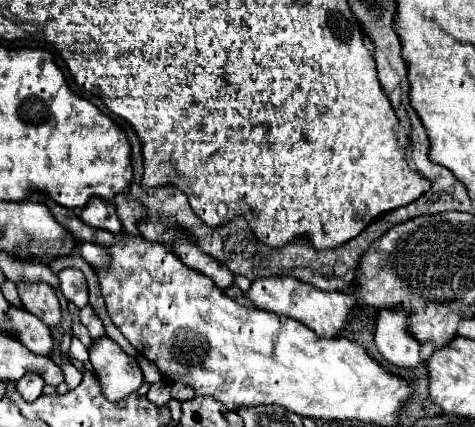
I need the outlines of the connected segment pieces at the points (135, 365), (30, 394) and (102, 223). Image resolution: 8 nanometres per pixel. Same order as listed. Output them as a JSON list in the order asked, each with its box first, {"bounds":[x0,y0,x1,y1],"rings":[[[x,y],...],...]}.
[{"bounds":[90,337,144,401],"rings":[[[104,337],[94,341],[90,351],[90,363],[98,381],[102,385],[102,393],[110,401],[120,401],[130,393],[136,393],[144,383],[144,373],[136,357],[126,355],[112,339]]]},{"bounds":[18,373,44,401],"rings":[[[26,373],[18,381],[18,391],[26,401],[36,401],[42,395],[42,387],[44,387],[44,381],[42,377],[38,377],[38,373]]]},{"bounds":[80,199,122,235],"rings":[[[92,199],[86,209],[80,211],[80,219],[90,227],[103,229],[116,235],[122,231],[122,224],[116,215],[114,203]]]}]

